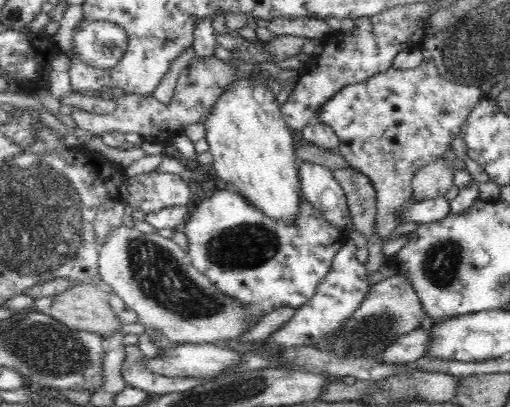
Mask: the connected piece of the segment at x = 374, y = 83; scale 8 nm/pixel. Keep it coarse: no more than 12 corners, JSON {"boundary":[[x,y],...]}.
{"boundary":[[433,59],[343,86],[316,119],[376,189],[383,245],[414,175],[483,93]]}

